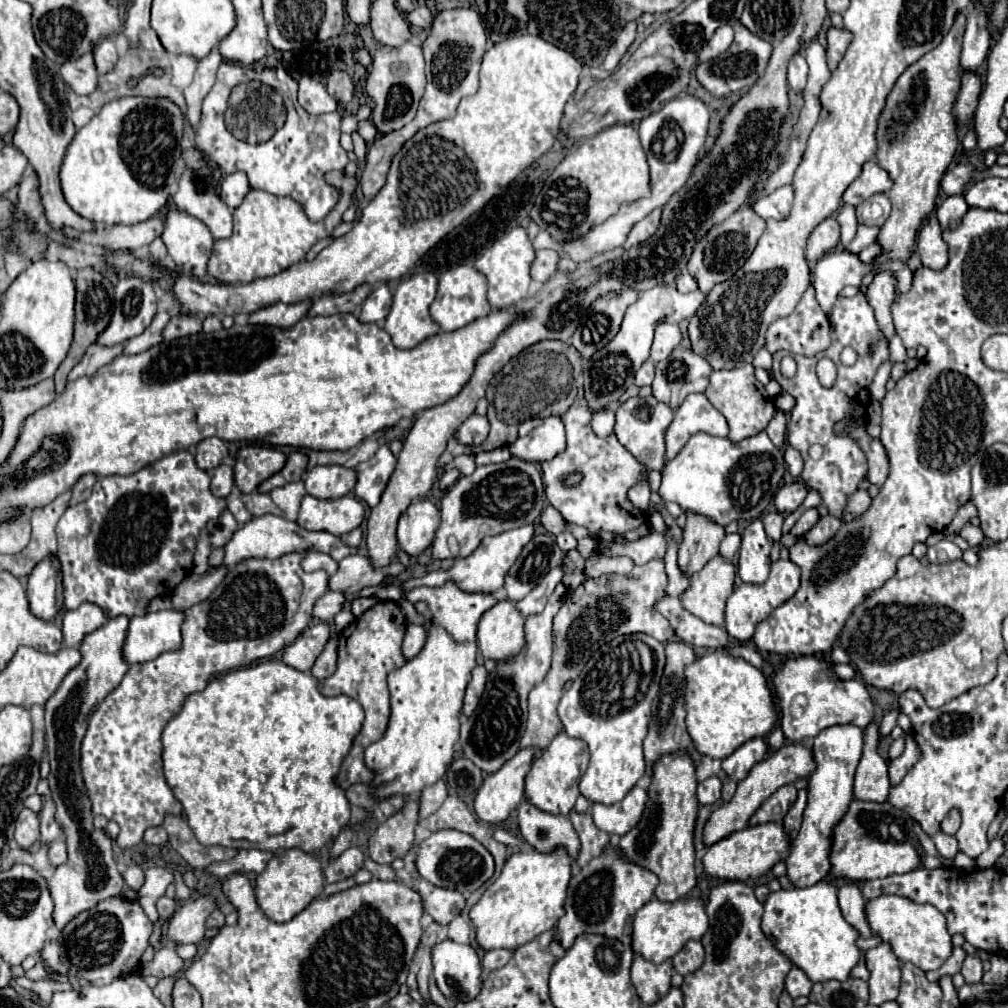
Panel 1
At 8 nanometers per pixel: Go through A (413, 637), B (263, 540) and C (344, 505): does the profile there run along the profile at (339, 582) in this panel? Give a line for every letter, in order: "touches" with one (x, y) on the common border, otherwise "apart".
A: apart
B: touches (348, 555)
C: apart

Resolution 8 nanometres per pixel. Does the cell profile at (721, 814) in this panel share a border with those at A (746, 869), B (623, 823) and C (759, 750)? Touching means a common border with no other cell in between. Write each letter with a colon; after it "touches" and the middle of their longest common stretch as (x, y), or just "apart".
A: touches (727, 835)
B: apart
C: touches (752, 767)

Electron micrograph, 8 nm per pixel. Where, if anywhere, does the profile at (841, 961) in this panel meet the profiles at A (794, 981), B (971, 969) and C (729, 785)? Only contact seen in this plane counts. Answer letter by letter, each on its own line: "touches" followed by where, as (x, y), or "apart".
A: touches (804, 973)
B: apart
C: apart

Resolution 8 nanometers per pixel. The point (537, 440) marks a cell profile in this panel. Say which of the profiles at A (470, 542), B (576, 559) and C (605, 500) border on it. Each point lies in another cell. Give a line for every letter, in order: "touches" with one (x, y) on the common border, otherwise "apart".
A: touches (518, 457)
B: apart
C: touches (565, 439)

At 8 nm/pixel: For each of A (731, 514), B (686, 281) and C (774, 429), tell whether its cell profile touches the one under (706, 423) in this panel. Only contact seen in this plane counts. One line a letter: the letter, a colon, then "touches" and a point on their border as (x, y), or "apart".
A: touches (693, 435)
B: apart
C: apart

